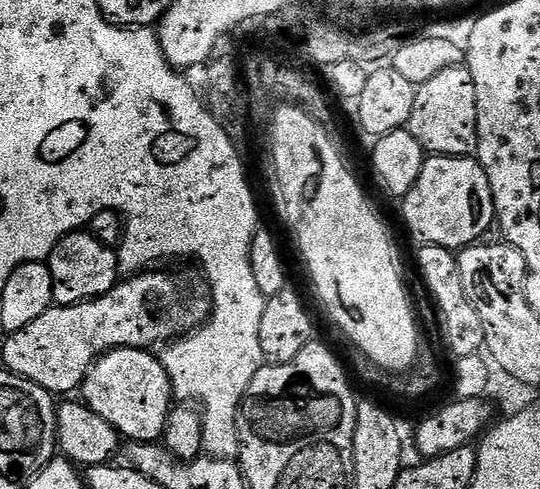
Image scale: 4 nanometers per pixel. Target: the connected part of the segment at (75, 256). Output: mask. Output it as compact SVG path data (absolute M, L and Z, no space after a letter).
M76 232L65 234L63 239L51 250L49 265L53 276L53 296L56 306L76 306L78 302L90 302L92 298L100 298L109 293L120 281L121 271L119 269L120 255L114 249L98 242L90 232Z

